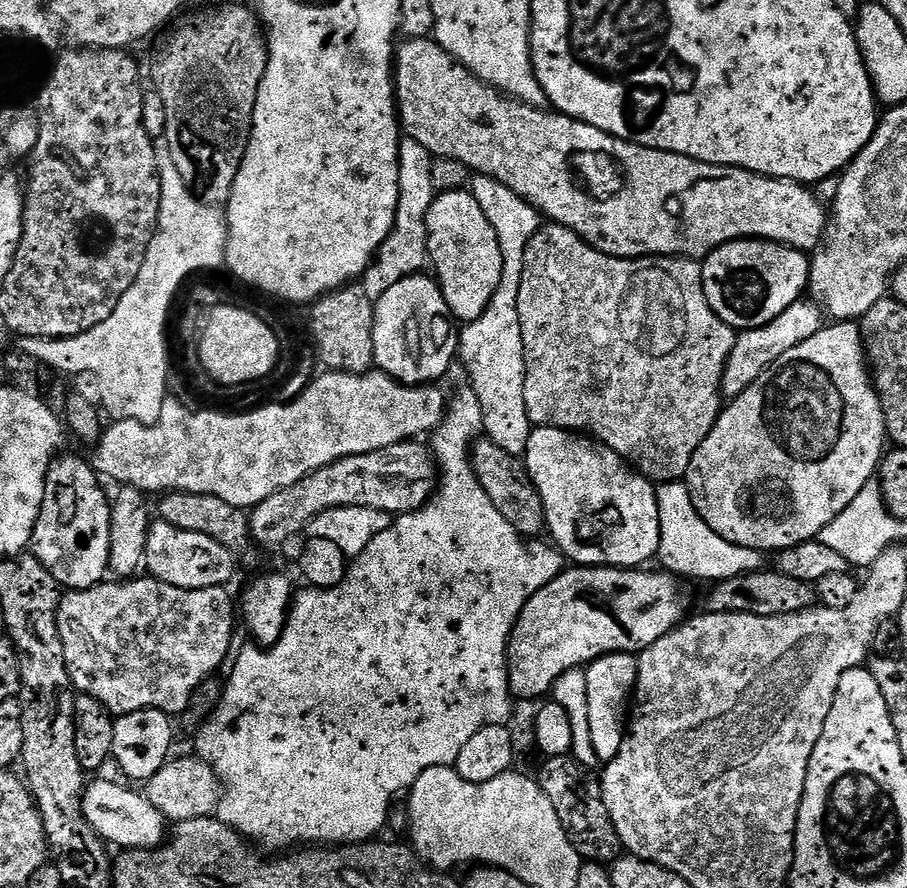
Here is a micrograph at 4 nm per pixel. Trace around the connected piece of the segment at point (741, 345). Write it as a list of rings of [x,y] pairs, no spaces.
[[[808,298],[795,300],[774,322],[766,322],[761,328],[749,328],[741,331],[736,338],[736,345],[726,362],[720,391],[725,397],[735,398],[742,395],[754,383],[765,368],[770,367],[786,350],[794,350],[806,338],[814,338],[821,328],[825,327],[826,316],[819,304]]]

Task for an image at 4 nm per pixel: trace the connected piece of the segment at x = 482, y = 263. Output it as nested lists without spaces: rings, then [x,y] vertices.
[[[461,190],[454,192],[441,192],[436,199],[432,201],[430,206],[430,214],[426,218],[426,230],[428,231],[428,254],[430,257],[431,267],[436,267],[434,271],[435,279],[438,281],[442,294],[446,298],[446,302],[450,306],[453,317],[460,322],[471,322],[477,320],[486,310],[486,306],[490,306],[490,300],[494,298],[494,290],[498,290],[498,282],[502,282],[502,250],[498,246],[498,234],[494,234],[494,226],[490,226],[490,222],[486,222],[486,214],[482,214],[482,206],[478,206],[478,202],[472,197],[471,191]]]

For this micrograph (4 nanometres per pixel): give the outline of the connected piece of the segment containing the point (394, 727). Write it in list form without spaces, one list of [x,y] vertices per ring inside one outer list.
[[[464,382],[464,385],[462,385],[462,386],[461,386],[461,388],[460,388],[460,389],[458,389],[458,390],[457,390],[457,392],[456,392],[456,393],[454,393],[454,394],[453,394],[453,396],[452,396],[452,393],[451,393],[451,396],[450,396],[450,399],[449,399],[449,400],[448,400],[448,401],[447,401],[447,404],[446,404],[446,411],[445,411],[445,413],[444,413],[444,417],[443,417],[443,418],[442,418],[442,422],[441,422],[441,423],[440,423],[440,425],[439,425],[439,426],[438,426],[438,427],[436,427],[436,430],[435,430],[435,432],[433,432],[433,433],[431,433],[431,436],[430,436],[430,451],[431,451],[431,453],[432,453],[432,455],[433,455],[433,457],[434,457],[434,459],[435,459],[435,461],[436,461],[436,463],[437,463],[437,465],[438,465],[438,472],[439,472],[439,476],[438,476],[438,487],[437,487],[437,489],[436,489],[436,491],[435,491],[435,492],[433,492],[433,494],[432,494],[432,499],[431,499],[431,500],[429,500],[429,501],[428,501],[428,503],[427,503],[427,504],[423,504],[423,505],[422,505],[422,507],[421,507],[421,508],[420,508],[420,509],[418,509],[418,510],[417,510],[417,511],[416,511],[416,512],[406,512],[406,513],[403,513],[403,514],[400,514],[400,515],[397,515],[397,516],[396,516],[396,517],[395,517],[395,519],[393,519],[393,521],[392,521],[392,524],[391,524],[391,525],[390,525],[390,527],[389,527],[389,528],[387,528],[387,529],[386,529],[386,530],[382,530],[382,534],[378,534],[378,538],[374,538],[374,542],[370,542],[370,546],[366,546],[366,550],[365,550],[365,551],[364,551],[364,553],[362,553],[362,555],[360,555],[360,556],[358,556],[358,557],[355,557],[355,560],[354,560],[354,563],[353,563],[353,564],[352,564],[352,565],[351,565],[351,567],[349,567],[349,570],[348,570],[348,572],[347,572],[347,573],[346,573],[346,574],[345,574],[345,575],[344,575],[344,581],[343,581],[343,582],[342,582],[342,583],[340,583],[340,584],[339,584],[339,585],[338,585],[338,586],[334,586],[334,587],[333,587],[333,588],[313,588],[313,587],[311,587],[311,586],[308,586],[308,587],[305,587],[305,589],[306,589],[306,590],[305,590],[305,592],[300,592],[300,591],[297,591],[297,592],[296,592],[296,593],[295,593],[295,596],[294,596],[294,599],[293,599],[293,602],[292,602],[292,607],[291,607],[291,609],[290,609],[290,611],[289,611],[289,613],[288,613],[288,621],[287,621],[287,622],[286,622],[286,626],[285,626],[285,627],[284,627],[284,629],[283,629],[283,630],[282,630],[282,638],[278,638],[278,642],[277,642],[277,643],[276,643],[276,644],[275,644],[275,645],[274,645],[274,646],[273,646],[273,647],[272,647],[272,648],[270,648],[270,649],[267,649],[267,650],[265,650],[265,649],[263,649],[263,648],[261,648],[261,647],[259,647],[259,646],[245,646],[245,647],[244,647],[244,649],[243,649],[243,650],[242,650],[242,654],[241,654],[241,655],[240,655],[240,657],[239,657],[239,658],[238,658],[238,666],[234,666],[234,670],[233,670],[233,671],[232,671],[232,672],[229,672],[229,673],[227,673],[227,676],[226,676],[226,683],[225,683],[225,686],[224,686],[224,694],[223,694],[223,696],[221,696],[221,698],[220,698],[220,705],[218,705],[218,706],[217,706],[217,708],[216,708],[216,712],[215,712],[215,714],[214,714],[214,715],[213,715],[213,716],[211,716],[211,718],[209,718],[209,720],[208,720],[208,721],[206,721],[206,723],[204,723],[204,726],[203,726],[203,728],[201,728],[201,729],[200,729],[200,731],[199,731],[199,733],[198,733],[198,735],[197,735],[197,736],[196,736],[196,737],[195,737],[195,740],[196,740],[196,739],[197,739],[197,740],[196,740],[196,752],[195,752],[195,755],[196,755],[196,756],[197,756],[197,757],[199,757],[199,759],[201,759],[201,760],[205,760],[205,761],[206,761],[206,762],[207,762],[207,763],[208,763],[208,765],[209,765],[209,766],[211,766],[211,768],[213,768],[213,769],[214,769],[214,770],[215,770],[215,772],[216,772],[216,776],[217,776],[217,777],[218,777],[218,778],[219,778],[219,780],[220,780],[220,783],[221,783],[221,785],[222,785],[222,795],[221,795],[221,798],[220,798],[220,807],[219,807],[219,809],[218,809],[218,819],[219,819],[219,820],[221,820],[221,821],[222,821],[222,823],[223,823],[223,824],[225,824],[225,825],[226,825],[226,826],[230,826],[230,827],[231,827],[231,828],[232,828],[232,829],[234,829],[234,830],[235,830],[235,832],[238,832],[238,833],[240,833],[240,835],[241,835],[241,836],[243,836],[243,837],[244,837],[244,839],[245,839],[245,840],[247,840],[247,841],[249,841],[249,842],[251,842],[251,843],[252,843],[252,844],[253,844],[253,845],[256,845],[256,846],[259,846],[259,847],[260,847],[260,848],[261,848],[261,849],[264,849],[264,848],[280,848],[280,849],[276,849],[276,850],[292,850],[292,849],[295,849],[295,848],[296,848],[296,847],[297,847],[297,846],[347,846],[347,845],[349,845],[349,844],[363,844],[363,843],[365,843],[365,842],[368,842],[368,841],[371,841],[371,840],[372,840],[372,839],[373,839],[373,838],[376,838],[376,837],[379,837],[379,836],[376,836],[376,835],[378,835],[378,834],[379,834],[379,832],[380,832],[380,831],[382,831],[382,830],[383,830],[383,828],[386,828],[386,825],[387,825],[387,824],[388,824],[388,823],[389,823],[389,820],[390,820],[390,807],[389,807],[389,808],[388,808],[388,803],[390,803],[390,802],[391,802],[391,800],[392,800],[392,799],[394,799],[394,798],[395,798],[395,796],[396,796],[396,795],[398,795],[398,794],[399,794],[399,792],[401,792],[401,794],[404,794],[404,793],[407,793],[407,792],[408,792],[408,791],[409,791],[409,789],[411,789],[411,786],[412,786],[412,783],[413,783],[413,782],[415,782],[415,780],[417,780],[417,778],[419,778],[419,777],[420,777],[420,776],[421,776],[421,775],[422,775],[422,774],[423,774],[423,773],[424,773],[424,772],[425,772],[425,771],[426,771],[426,770],[430,770],[430,769],[431,769],[431,768],[447,768],[447,767],[449,767],[449,766],[452,766],[452,765],[455,765],[455,763],[456,763],[456,759],[457,759],[457,758],[458,758],[458,754],[462,754],[462,746],[466,746],[466,742],[470,742],[470,738],[474,738],[474,734],[478,734],[478,730],[482,730],[482,729],[483,729],[483,728],[485,728],[485,727],[486,727],[486,726],[490,726],[490,725],[491,725],[491,724],[504,724],[504,723],[505,723],[505,721],[507,721],[507,719],[506,719],[506,718],[507,718],[507,716],[508,716],[508,715],[510,715],[510,714],[511,714],[511,712],[512,712],[512,704],[513,704],[513,705],[514,705],[514,700],[513,700],[513,697],[512,697],[512,696],[511,696],[511,695],[510,695],[510,693],[509,693],[509,690],[508,690],[508,639],[509,639],[509,638],[510,638],[510,637],[511,637],[511,636],[512,636],[512,631],[513,631],[513,630],[514,630],[514,626],[515,626],[515,625],[516,625],[516,619],[518,619],[518,618],[519,618],[519,617],[520,617],[520,615],[521,615],[521,614],[522,614],[522,606],[526,606],[526,602],[530,602],[530,598],[531,598],[531,597],[532,597],[532,596],[533,596],[533,595],[534,595],[534,594],[538,594],[538,590],[542,590],[542,586],[546,586],[546,585],[547,585],[547,584],[548,584],[548,583],[550,583],[550,582],[551,582],[551,580],[552,580],[552,579],[554,579],[554,577],[556,577],[556,576],[558,576],[558,575],[560,575],[560,573],[561,573],[561,572],[563,572],[563,571],[565,571],[565,568],[566,568],[566,560],[565,560],[565,557],[564,557],[564,556],[563,556],[563,555],[561,555],[561,553],[560,553],[560,552],[559,552],[559,551],[557,551],[557,549],[556,549],[556,548],[555,548],[555,547],[552,547],[552,546],[547,546],[547,547],[548,547],[548,548],[536,548],[536,549],[534,549],[534,550],[533,550],[533,552],[531,552],[531,550],[530,550],[530,549],[528,549],[528,548],[527,548],[527,546],[526,546],[526,545],[524,545],[524,544],[527,544],[527,543],[525,543],[525,541],[524,541],[524,540],[523,540],[523,539],[522,539],[522,537],[521,537],[521,535],[520,535],[520,533],[519,533],[519,532],[516,532],[516,531],[515,531],[515,530],[514,530],[514,526],[510,526],[510,522],[506,522],[506,518],[502,518],[502,514],[498,514],[498,510],[494,510],[494,506],[493,506],[493,505],[492,505],[492,503],[491,503],[491,502],[490,502],[490,498],[486,498],[486,490],[482,490],[482,486],[481,486],[481,485],[480,485],[480,483],[479,483],[479,482],[478,482],[478,478],[477,478],[477,477],[476,477],[476,475],[475,475],[475,474],[474,474],[474,470],[473,470],[473,469],[472,469],[472,454],[471,454],[471,451],[470,451],[470,449],[471,449],[471,448],[472,448],[472,447],[473,447],[473,444],[474,444],[474,442],[475,442],[475,441],[477,441],[477,440],[479,440],[479,439],[481,439],[481,436],[482,436],[482,433],[483,433],[483,431],[484,431],[484,415],[483,415],[483,414],[482,414],[482,406],[481,406],[481,405],[480,405],[480,403],[479,403],[479,402],[478,402],[478,394],[474,394],[474,390],[473,390],[473,389],[472,389],[472,385],[471,385],[471,383],[468,383],[468,382]]]

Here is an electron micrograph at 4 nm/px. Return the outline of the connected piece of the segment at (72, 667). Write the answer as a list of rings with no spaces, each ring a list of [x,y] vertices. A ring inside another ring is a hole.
[[[141,578],[125,579],[123,582],[112,582],[114,584],[108,584],[109,582],[101,582],[94,585],[92,588],[78,588],[75,590],[68,590],[60,597],[60,605],[58,606],[58,634],[62,638],[62,650],[64,651],[64,657],[66,658],[66,670],[70,674],[72,679],[72,687],[79,695],[89,696],[94,698],[98,702],[102,702],[102,706],[106,706],[106,710],[112,713],[113,717],[125,716],[131,712],[137,712],[138,710],[146,710],[147,708],[153,708],[159,712],[166,712],[169,714],[179,714],[186,710],[186,706],[190,702],[190,698],[200,688],[200,683],[203,680],[209,679],[213,674],[219,673],[224,666],[224,660],[228,657],[228,651],[230,650],[230,642],[232,641],[233,632],[238,628],[238,608],[232,605],[232,596],[228,593],[227,587],[208,588],[208,589],[180,589],[178,586],[167,585],[166,582],[156,580],[153,578],[145,578],[146,580],[140,580]]]

